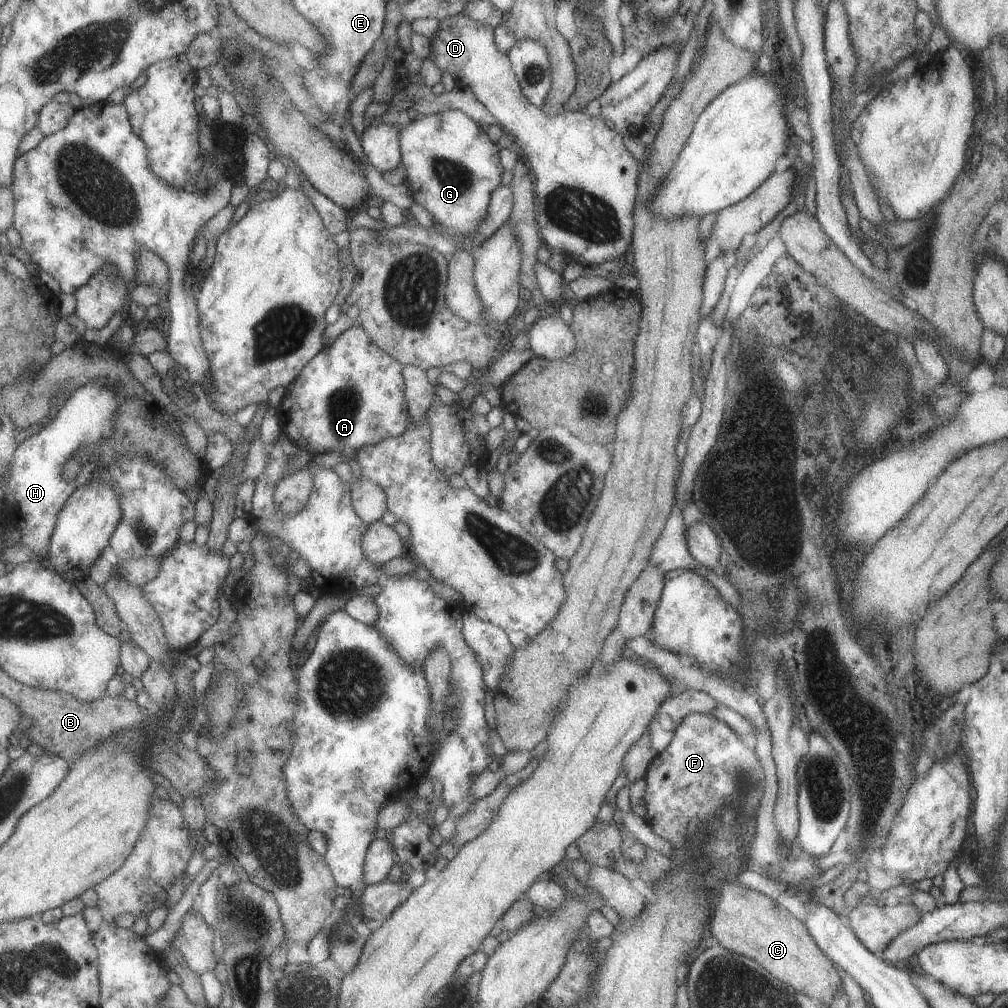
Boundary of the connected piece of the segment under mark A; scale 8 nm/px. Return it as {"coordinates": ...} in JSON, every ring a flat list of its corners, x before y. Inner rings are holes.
{"coordinates":[[353,324,344,330,330,347,325,347,315,356,297,380,288,387,278,409,282,420,282,432,299,448,314,455,337,453,345,448,358,452,363,447,401,436,407,432,407,427,412,421,408,406,405,408,408,398,404,368,405,365,399,359,375,344,362,324]]}

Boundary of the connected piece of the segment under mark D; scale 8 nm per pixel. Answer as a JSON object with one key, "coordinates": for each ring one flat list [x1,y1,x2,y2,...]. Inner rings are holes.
{"coordinates":[[460,13,457,16,451,18,445,18,440,22,440,28,438,32,432,37,432,60,441,68,443,71,450,73,454,81,458,86,464,86,469,88,477,99,499,120,499,127,503,132,511,135,517,146,519,146,519,151,525,156,529,166,532,168,532,173,534,174,535,184,536,184,536,196,537,196,537,223,540,228,540,233,544,239,545,244,549,245,555,252,559,252,564,256,568,257,570,261,575,261,581,266,591,266,601,264,608,259,627,259,628,251,630,250,630,244,633,241,633,228,634,228,634,206,637,203,637,193,638,193,638,179,637,176,641,172,640,163,635,161,635,158,627,152,625,146,623,145,622,136,611,130,610,127,603,122,602,118,591,117,585,111,566,111,564,110,560,114,548,114,542,107,537,107,531,104,525,94,523,94,522,84,519,83,519,78,513,70,511,60,508,54,503,54,499,50,499,46,495,44,495,28,483,24,483,22,477,22,469,16]]}

